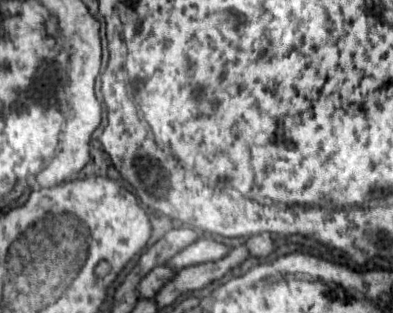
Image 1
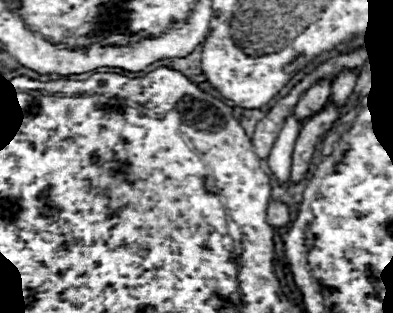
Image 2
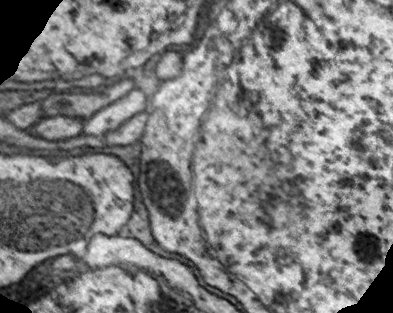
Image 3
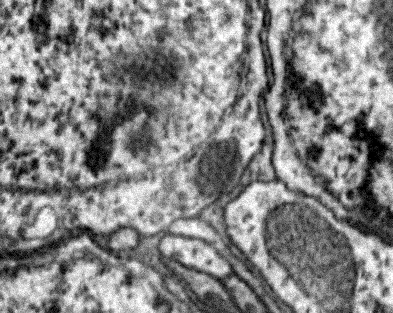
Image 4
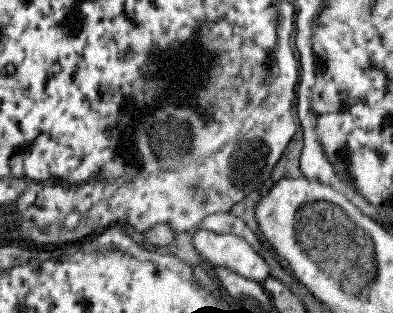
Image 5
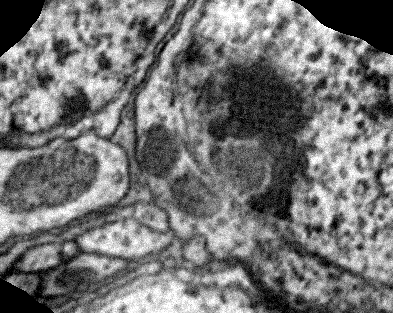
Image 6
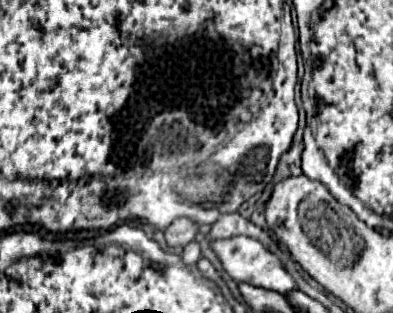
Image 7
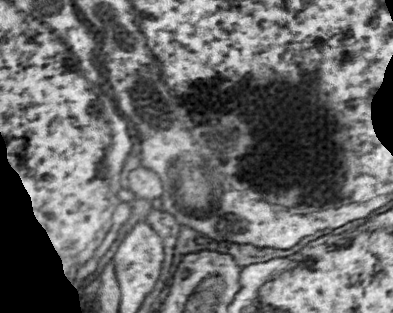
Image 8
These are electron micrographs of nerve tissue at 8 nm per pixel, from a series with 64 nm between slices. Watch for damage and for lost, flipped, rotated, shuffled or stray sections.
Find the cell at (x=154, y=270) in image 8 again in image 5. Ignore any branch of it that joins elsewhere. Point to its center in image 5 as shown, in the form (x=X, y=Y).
(x=229, y=251)

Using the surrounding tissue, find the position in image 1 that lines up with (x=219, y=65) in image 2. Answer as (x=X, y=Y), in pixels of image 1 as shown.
(x=98, y=196)

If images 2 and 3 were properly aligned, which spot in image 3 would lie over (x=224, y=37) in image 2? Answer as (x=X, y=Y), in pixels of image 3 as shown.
(x=96, y=226)

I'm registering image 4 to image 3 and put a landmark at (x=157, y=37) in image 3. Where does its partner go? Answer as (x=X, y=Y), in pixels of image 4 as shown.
(x=98, y=264)

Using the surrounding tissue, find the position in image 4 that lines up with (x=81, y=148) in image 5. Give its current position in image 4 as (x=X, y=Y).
(x=54, y=154)

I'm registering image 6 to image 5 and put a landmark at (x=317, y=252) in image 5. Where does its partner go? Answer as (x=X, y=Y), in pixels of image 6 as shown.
(x=59, y=198)

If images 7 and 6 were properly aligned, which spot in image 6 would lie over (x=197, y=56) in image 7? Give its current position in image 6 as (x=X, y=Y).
(x=257, y=83)

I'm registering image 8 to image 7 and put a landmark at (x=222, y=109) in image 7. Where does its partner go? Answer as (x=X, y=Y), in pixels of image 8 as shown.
(x=270, y=172)

